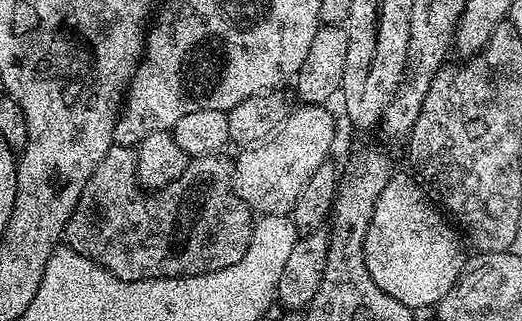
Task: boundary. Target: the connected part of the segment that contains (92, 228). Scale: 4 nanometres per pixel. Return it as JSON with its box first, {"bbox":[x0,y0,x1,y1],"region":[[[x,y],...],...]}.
{"bbox":[65,144,255,282],"region":[[[117,144],[110,146],[104,160],[100,160],[100,164],[96,164],[88,184],[84,184],[84,192],[80,192],[80,200],[76,204],[72,216],[66,222],[65,245],[71,246],[80,256],[88,256],[88,260],[92,260],[103,266],[108,272],[112,272],[112,276],[129,282],[148,280],[149,278],[191,278],[201,274],[211,274],[224,268],[232,268],[232,264],[236,264],[242,259],[244,252],[248,252],[250,238],[254,235],[255,219],[252,217],[250,207],[244,204],[244,200],[236,189],[235,167],[232,165],[231,159],[222,157],[226,156],[206,154],[203,158],[193,159],[188,164],[188,168],[184,168],[182,175],[176,180],[172,180],[172,184],[166,186],[164,192],[147,192],[138,180],[137,153],[128,146]]]}

